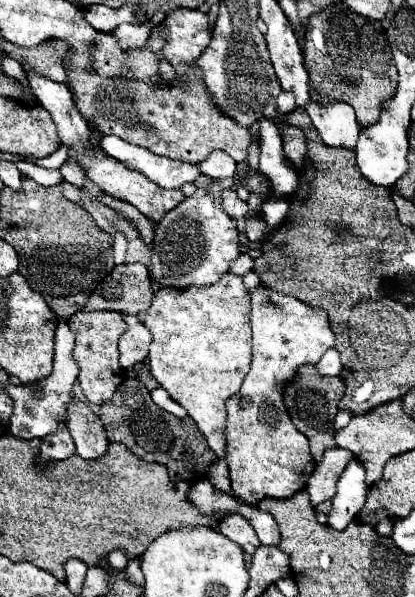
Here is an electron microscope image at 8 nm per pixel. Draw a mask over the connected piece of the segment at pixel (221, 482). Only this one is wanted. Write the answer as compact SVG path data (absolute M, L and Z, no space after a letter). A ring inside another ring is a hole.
M218 459L212 467L210 467L210 473L208 473L208 479L222 491L226 491L228 495L232 495L232 489L230 489L230 483L228 483L228 465L224 459Z

